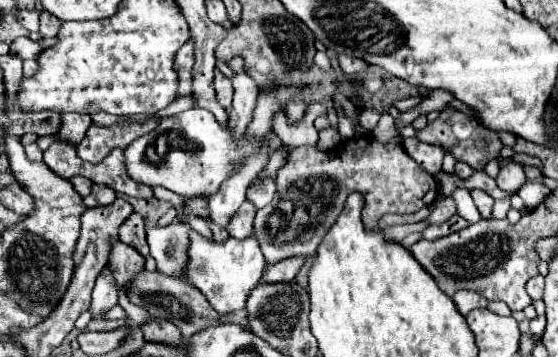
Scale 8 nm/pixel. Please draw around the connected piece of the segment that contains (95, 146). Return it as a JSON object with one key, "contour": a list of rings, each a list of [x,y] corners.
{"contour":[[[126,120],[112,126],[92,124],[84,140],[78,144],[78,156],[82,156],[86,162],[100,162],[114,146],[124,150],[134,138],[154,130],[154,126],[158,126],[156,120],[146,120],[146,122]]]}

